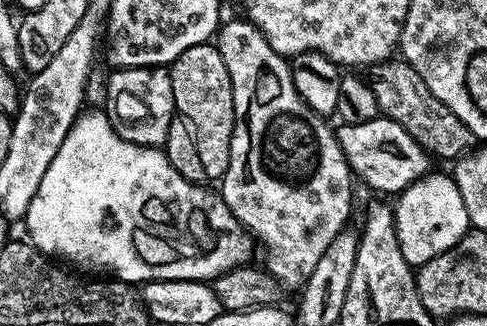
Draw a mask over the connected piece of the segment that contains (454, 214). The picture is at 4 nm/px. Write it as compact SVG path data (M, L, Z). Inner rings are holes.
M428 172L419 181L408 186L394 203L395 236L399 241L401 256L413 268L424 266L441 252L453 248L467 234L471 221L461 200L454 177Z

